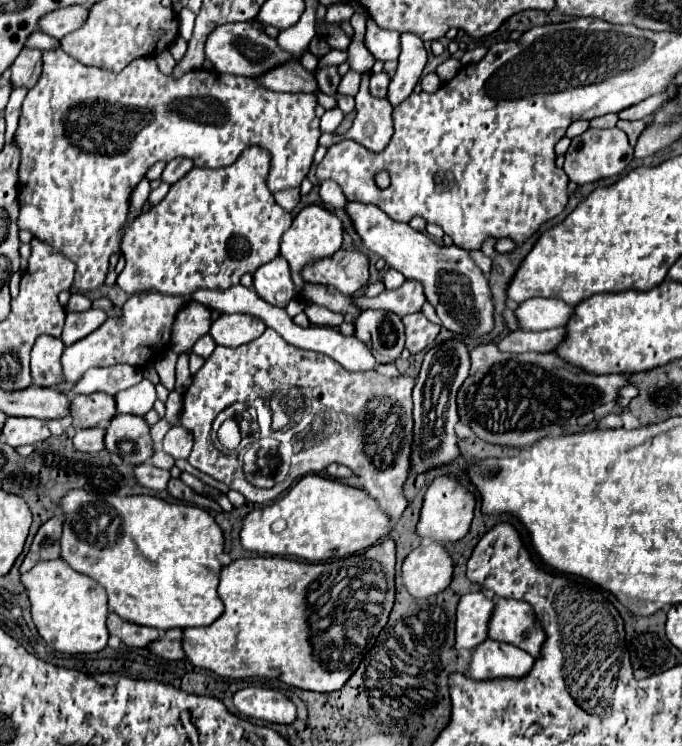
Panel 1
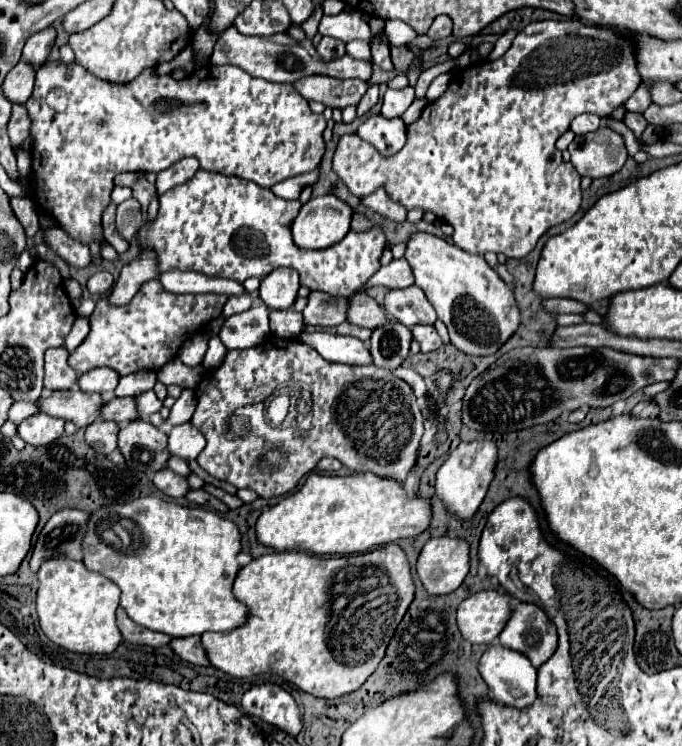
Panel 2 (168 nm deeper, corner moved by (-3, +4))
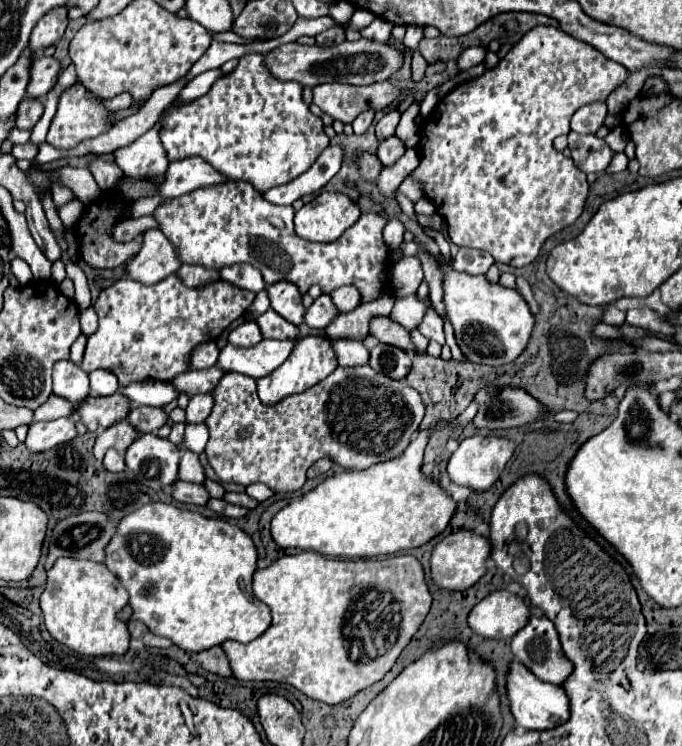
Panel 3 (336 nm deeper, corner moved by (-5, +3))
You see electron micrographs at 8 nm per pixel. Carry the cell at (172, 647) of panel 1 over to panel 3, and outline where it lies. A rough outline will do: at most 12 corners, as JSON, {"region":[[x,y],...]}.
{"region":[[221,647],[199,651],[197,663],[205,671],[231,675]]}

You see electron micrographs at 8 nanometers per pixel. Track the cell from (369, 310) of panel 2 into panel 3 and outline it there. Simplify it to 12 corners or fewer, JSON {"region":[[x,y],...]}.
{"region":[[389,317],[369,321],[381,343],[415,351],[407,329]]}

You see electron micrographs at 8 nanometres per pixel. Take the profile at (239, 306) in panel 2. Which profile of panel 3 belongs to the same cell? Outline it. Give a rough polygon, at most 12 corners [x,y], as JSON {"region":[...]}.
{"region":[[263,289],[257,293],[245,317],[253,319],[269,309],[269,297]]}

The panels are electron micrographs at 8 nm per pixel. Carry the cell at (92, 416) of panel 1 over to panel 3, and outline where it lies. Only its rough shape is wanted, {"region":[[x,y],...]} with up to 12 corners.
{"region":[[131,405],[125,417],[139,433],[157,433],[167,421],[159,407]]}

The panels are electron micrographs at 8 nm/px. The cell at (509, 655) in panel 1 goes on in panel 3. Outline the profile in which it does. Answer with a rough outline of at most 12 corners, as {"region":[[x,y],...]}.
{"region":[[511,661],[507,699],[523,729],[553,729],[569,719],[559,685]]}

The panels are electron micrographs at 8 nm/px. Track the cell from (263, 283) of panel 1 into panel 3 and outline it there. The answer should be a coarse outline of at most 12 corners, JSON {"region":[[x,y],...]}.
{"region":[[289,281],[267,285],[271,307],[301,325],[301,293]]}

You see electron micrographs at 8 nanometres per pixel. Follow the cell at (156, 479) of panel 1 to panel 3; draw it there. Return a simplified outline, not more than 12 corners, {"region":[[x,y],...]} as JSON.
{"region":[[187,481],[171,485],[171,497],[187,505],[205,505],[203,485]]}

